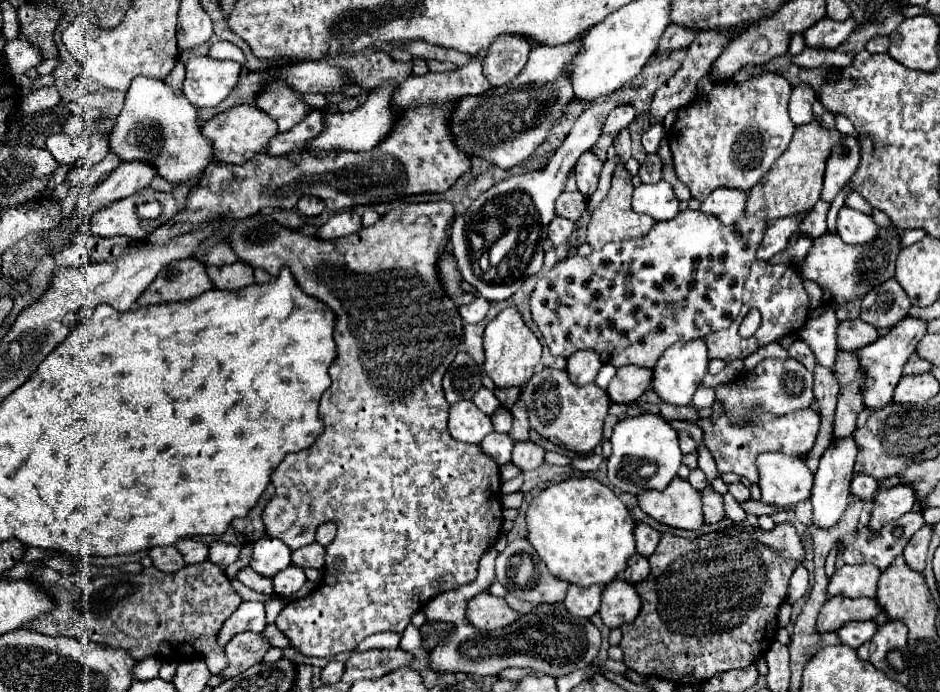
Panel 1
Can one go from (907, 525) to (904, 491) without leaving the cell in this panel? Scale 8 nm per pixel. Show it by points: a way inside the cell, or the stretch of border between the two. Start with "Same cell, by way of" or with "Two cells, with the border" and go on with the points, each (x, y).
Two cells, with the border (867, 527), (870, 530), (879, 532), (879, 529), (882, 529), (886, 524), (899, 520), (917, 505)

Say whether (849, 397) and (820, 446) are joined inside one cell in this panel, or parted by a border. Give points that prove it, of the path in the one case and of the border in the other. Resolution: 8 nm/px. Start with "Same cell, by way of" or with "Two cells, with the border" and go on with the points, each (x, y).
Two cells, with the border (832, 444), (831, 441), (834, 414), (836, 413), (836, 406), (838, 405), (838, 394), (840, 393), (839, 382), (836, 378), (833, 368)

